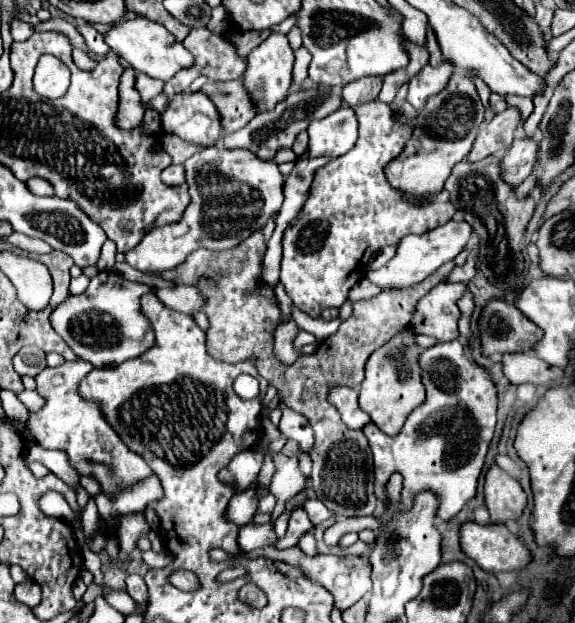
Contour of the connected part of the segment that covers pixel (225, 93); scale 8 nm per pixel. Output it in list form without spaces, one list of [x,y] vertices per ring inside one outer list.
[[[241,79],[221,83],[209,81],[203,85],[201,91],[207,93],[207,97],[211,97],[213,105],[219,109],[221,127],[225,133],[243,129],[255,117],[255,109],[251,107],[251,101],[241,85]]]

